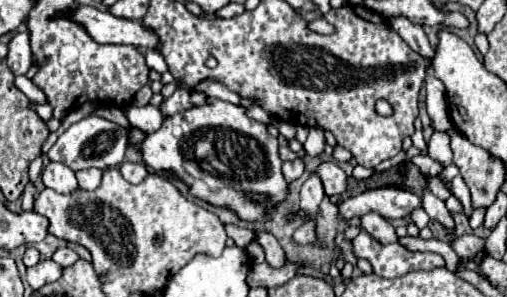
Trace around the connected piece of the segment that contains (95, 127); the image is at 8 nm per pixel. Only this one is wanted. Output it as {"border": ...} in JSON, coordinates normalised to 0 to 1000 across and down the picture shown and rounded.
{"border":[[[168,394],[152,414],[144,414],[112,475],[108,488],[97,502],[93,529],[101,542],[116,542],[128,549],[136,569],[144,576],[160,576],[160,569],[215,569],[215,562],[231,562],[243,542],[250,502],[250,448],[243,428],[235,428],[231,414],[219,414],[211,401],[199,394]]]}

